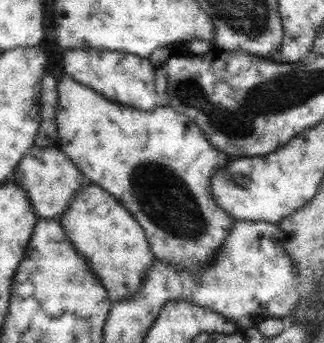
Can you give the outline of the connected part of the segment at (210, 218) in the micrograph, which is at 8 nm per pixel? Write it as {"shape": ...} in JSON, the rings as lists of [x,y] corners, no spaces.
{"shape":[[[68,74],[57,79],[57,88],[56,147],[74,163],[74,167],[85,175],[89,183],[104,189],[133,215],[144,228],[155,260],[172,264],[176,268],[198,270],[200,267],[201,271],[206,270],[235,222],[235,219],[214,201],[210,191],[212,176],[233,157],[216,151],[204,139],[202,131],[192,119],[174,111],[168,105],[156,106],[152,111],[125,107],[102,97]]]}

